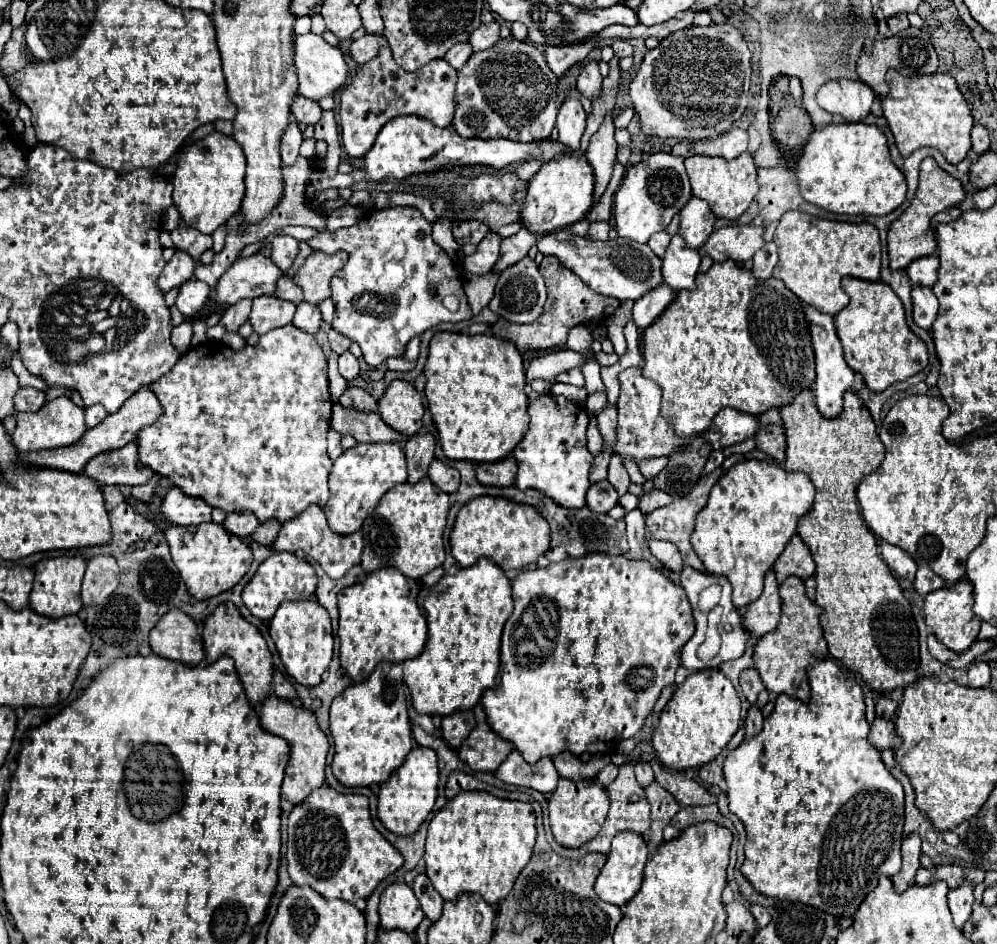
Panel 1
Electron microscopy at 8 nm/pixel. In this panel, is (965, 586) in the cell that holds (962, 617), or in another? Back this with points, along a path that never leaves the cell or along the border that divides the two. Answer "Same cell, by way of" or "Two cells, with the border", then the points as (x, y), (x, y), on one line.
Same cell, by way of (959, 609), (963, 598)

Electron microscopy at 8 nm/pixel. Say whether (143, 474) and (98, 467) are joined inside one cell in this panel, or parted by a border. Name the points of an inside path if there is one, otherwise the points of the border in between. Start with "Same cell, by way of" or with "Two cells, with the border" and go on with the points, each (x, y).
Same cell, by way of (108, 474)

